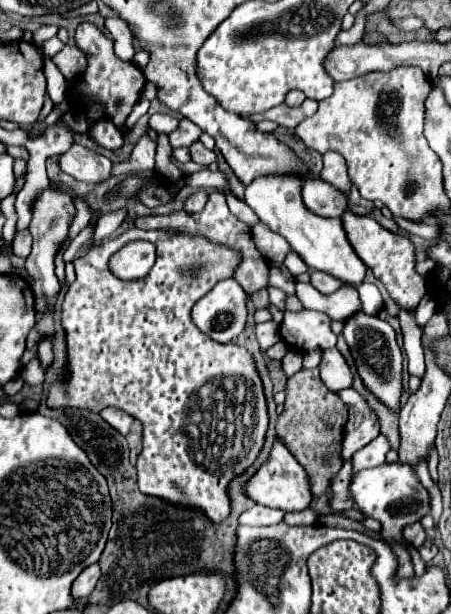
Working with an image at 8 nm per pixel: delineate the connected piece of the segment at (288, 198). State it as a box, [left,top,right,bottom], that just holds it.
[246,174,366,286]

